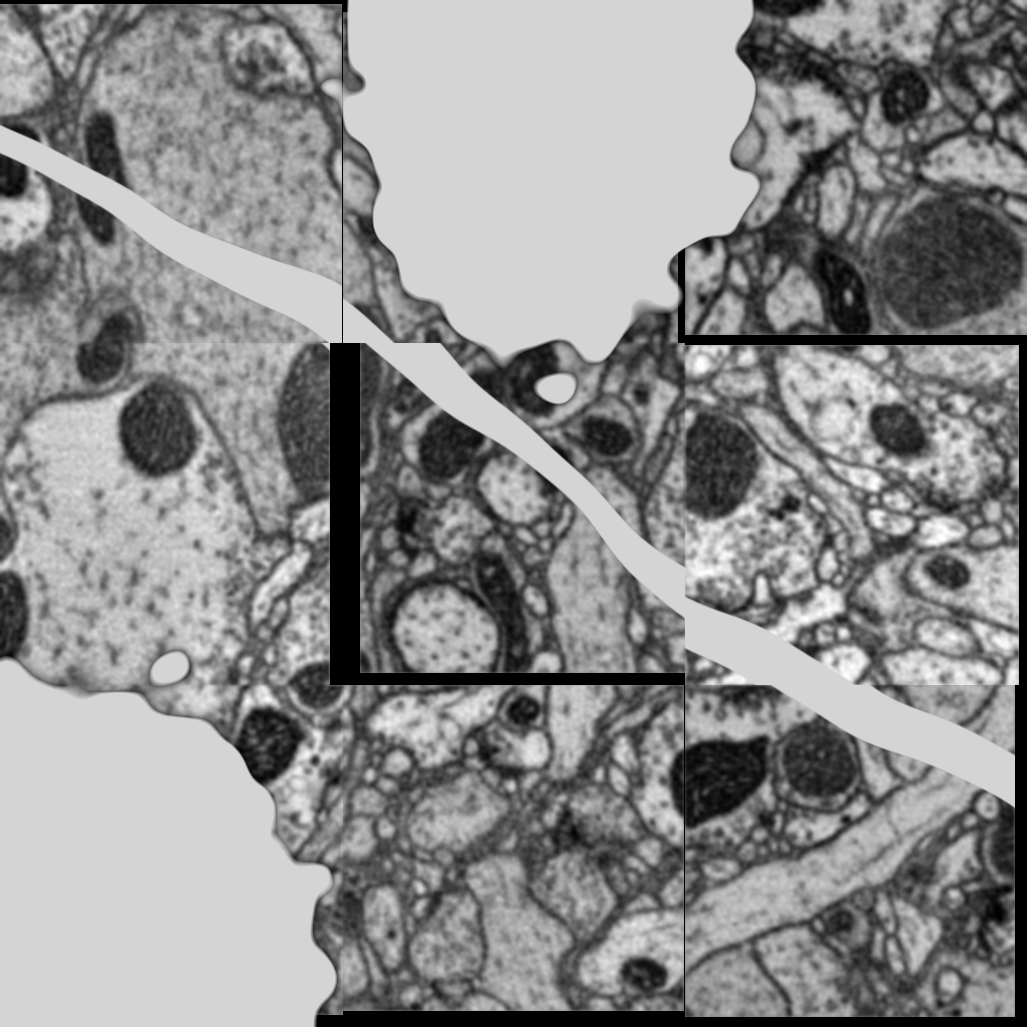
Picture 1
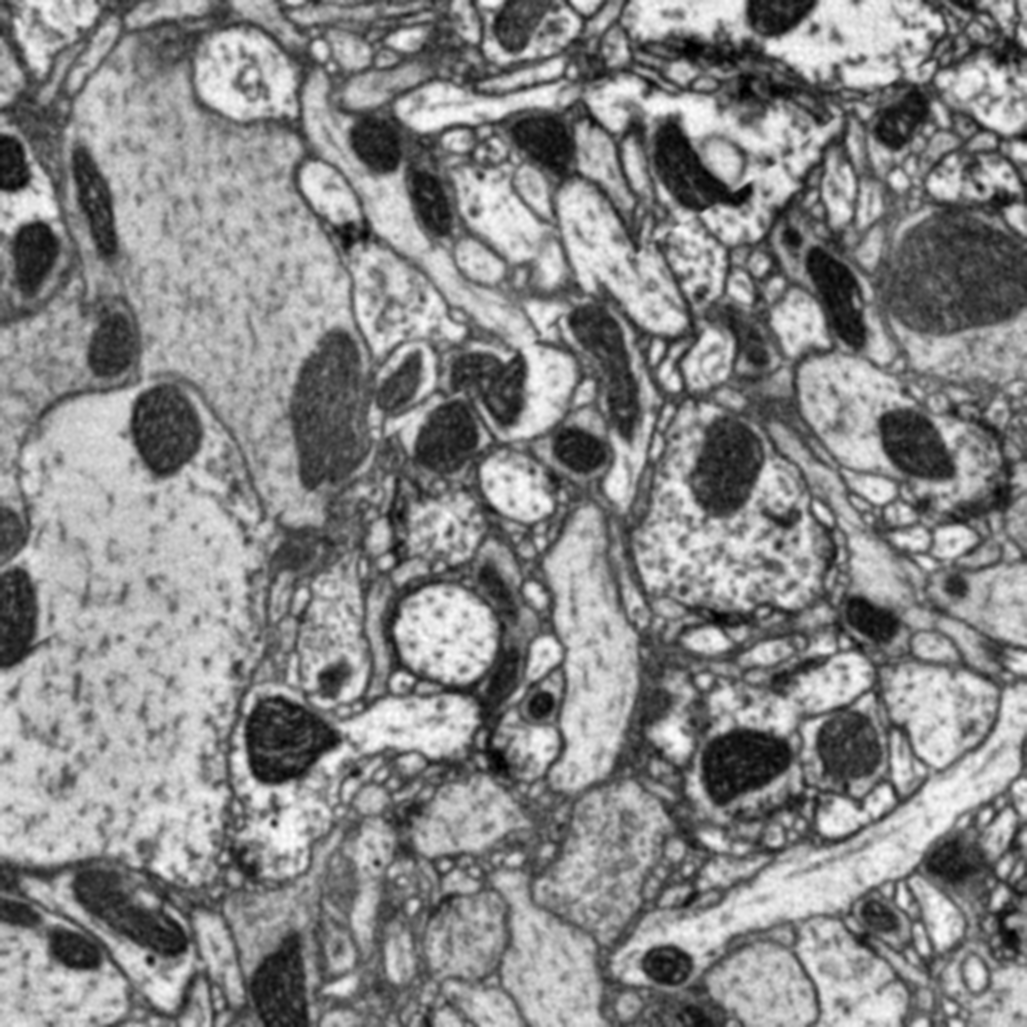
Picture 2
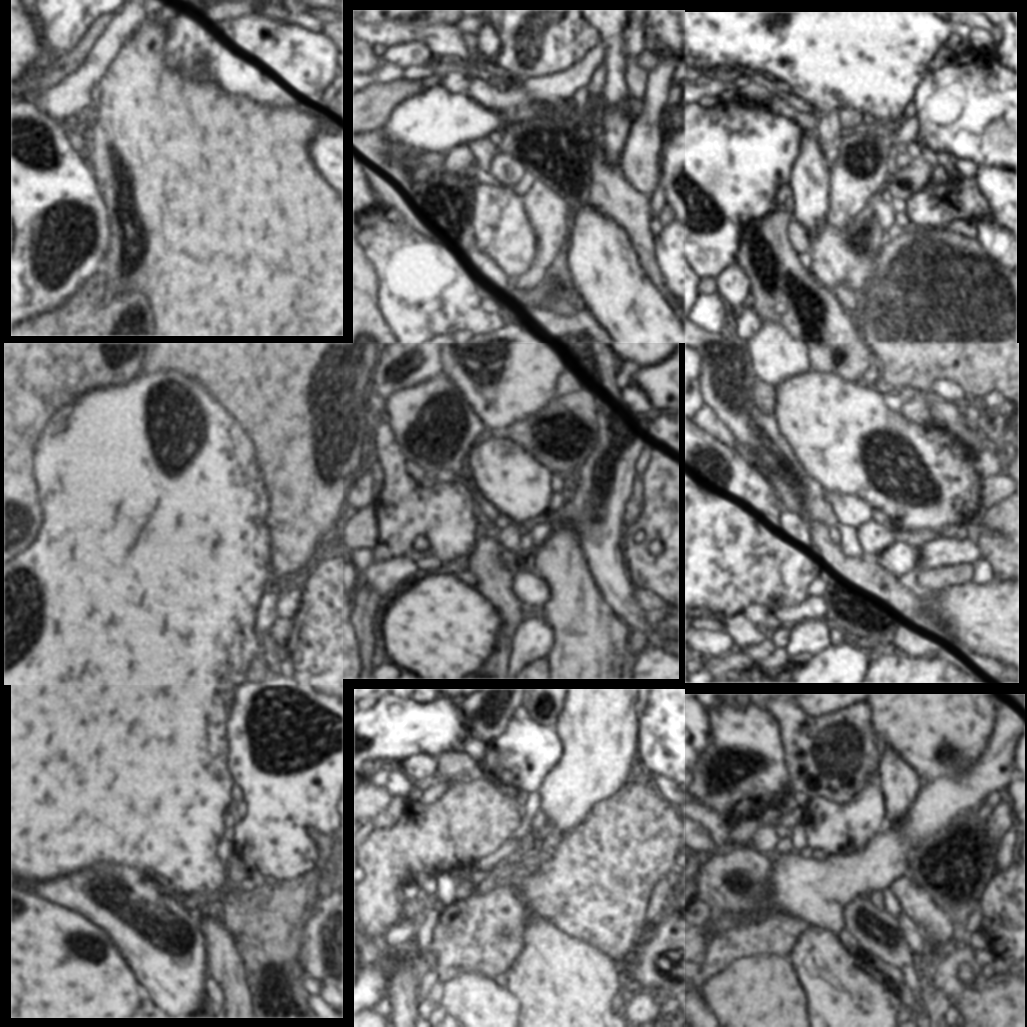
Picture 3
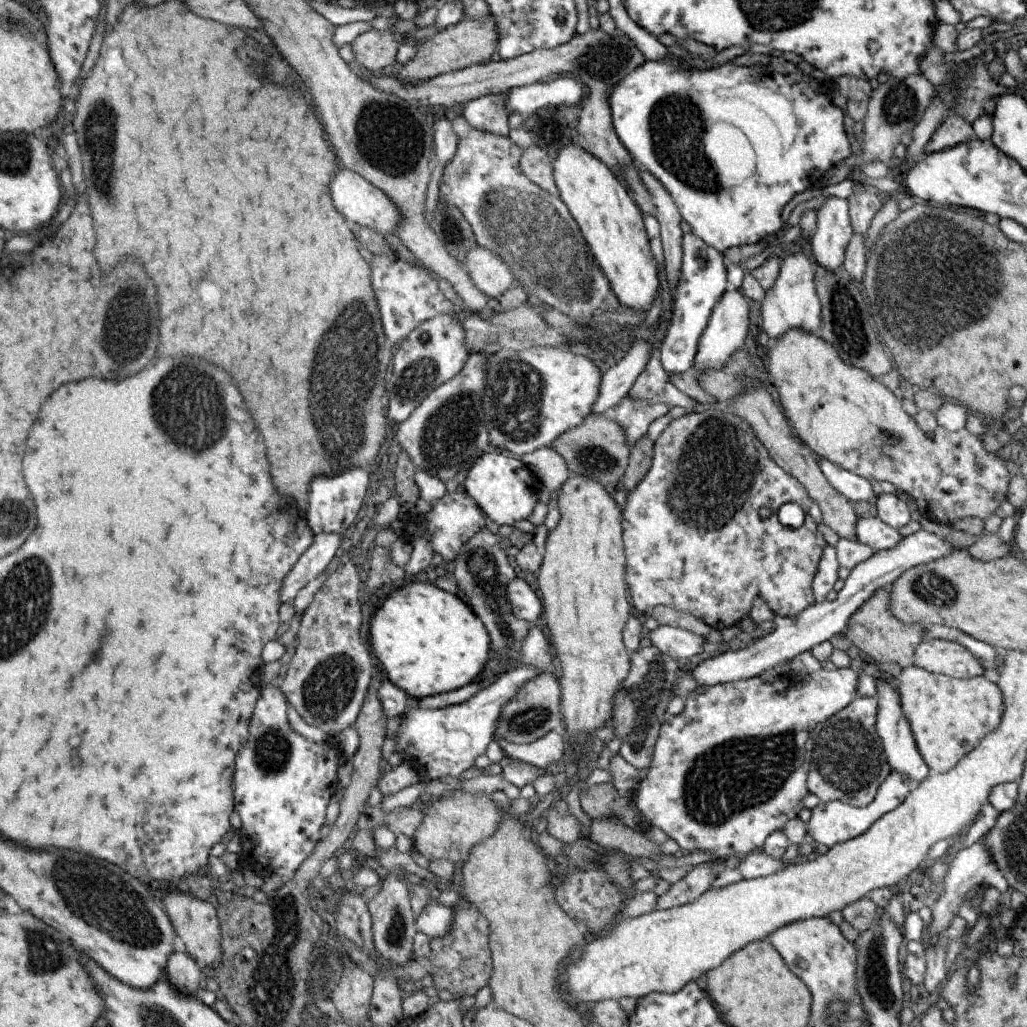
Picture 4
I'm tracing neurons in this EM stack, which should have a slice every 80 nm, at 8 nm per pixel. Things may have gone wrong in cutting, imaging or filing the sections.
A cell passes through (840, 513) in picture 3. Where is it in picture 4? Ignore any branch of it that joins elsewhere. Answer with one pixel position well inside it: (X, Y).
(856, 489)

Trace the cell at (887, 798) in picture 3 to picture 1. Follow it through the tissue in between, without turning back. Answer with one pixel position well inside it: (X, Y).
(878, 781)

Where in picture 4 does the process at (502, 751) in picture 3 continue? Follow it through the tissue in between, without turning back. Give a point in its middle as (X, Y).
(541, 753)

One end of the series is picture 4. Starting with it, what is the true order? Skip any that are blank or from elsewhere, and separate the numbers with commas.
4, 1, 2, 3

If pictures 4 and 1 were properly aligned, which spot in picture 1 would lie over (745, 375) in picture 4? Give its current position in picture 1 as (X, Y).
(741, 372)

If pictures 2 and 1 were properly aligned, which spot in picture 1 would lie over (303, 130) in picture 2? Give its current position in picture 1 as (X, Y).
(322, 111)

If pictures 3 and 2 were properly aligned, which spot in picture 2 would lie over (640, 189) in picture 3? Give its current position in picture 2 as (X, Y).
(629, 175)

